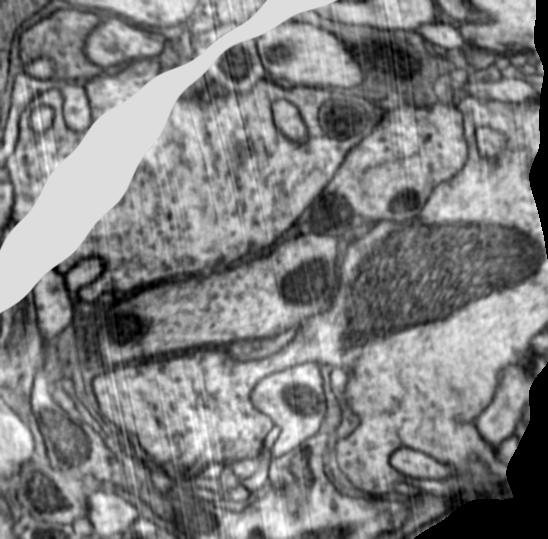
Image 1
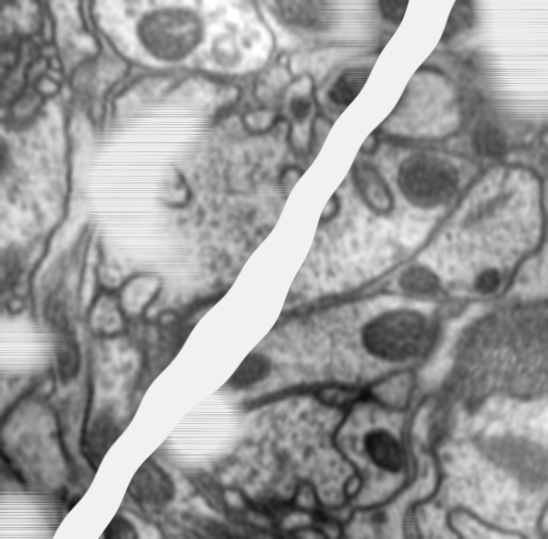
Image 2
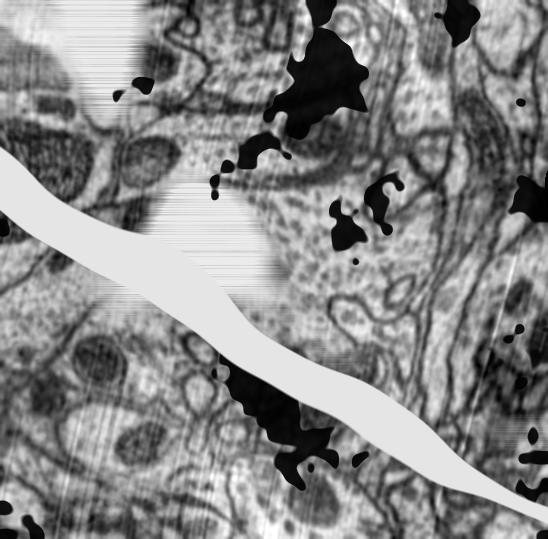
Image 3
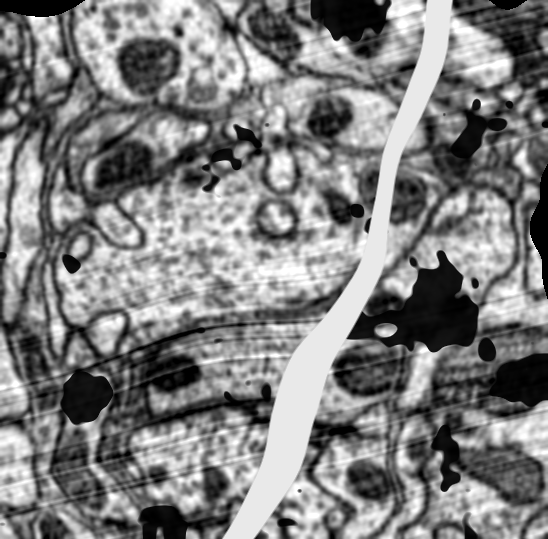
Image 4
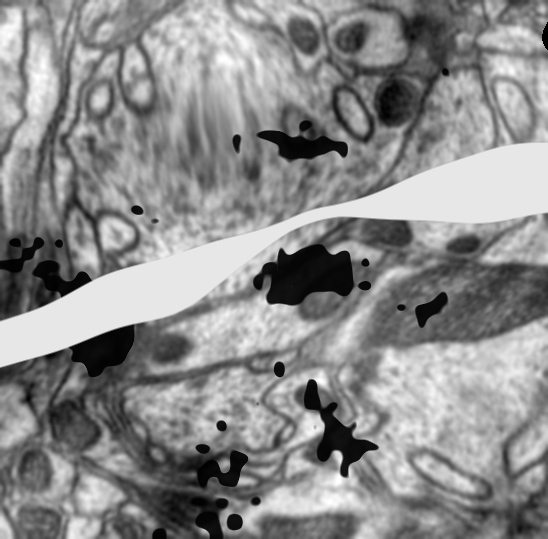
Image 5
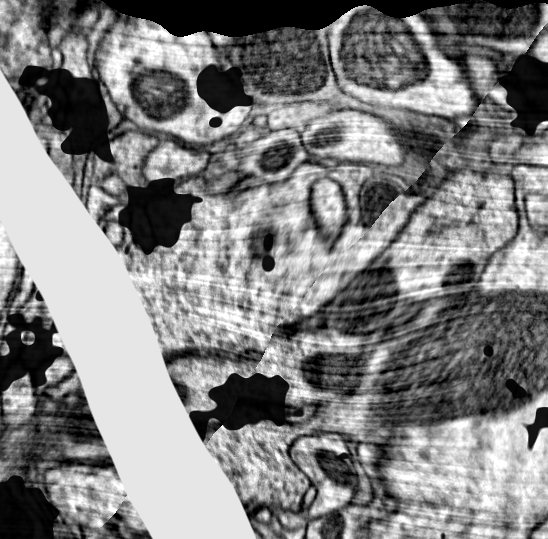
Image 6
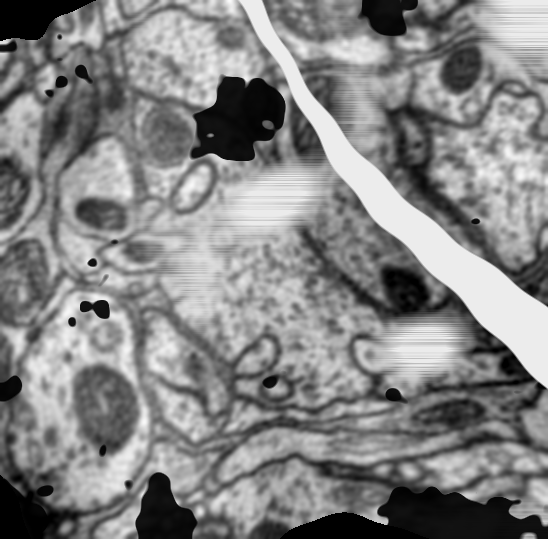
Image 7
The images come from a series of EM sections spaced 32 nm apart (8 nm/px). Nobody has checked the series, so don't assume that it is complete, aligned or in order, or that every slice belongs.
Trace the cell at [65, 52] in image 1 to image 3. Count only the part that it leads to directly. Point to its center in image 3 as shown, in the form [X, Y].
[348, 443]

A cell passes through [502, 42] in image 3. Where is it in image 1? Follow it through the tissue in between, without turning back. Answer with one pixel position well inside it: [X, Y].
[6, 442]

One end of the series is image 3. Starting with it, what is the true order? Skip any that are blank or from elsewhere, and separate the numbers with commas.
3, 4, 2, 7, 5, 6, 1

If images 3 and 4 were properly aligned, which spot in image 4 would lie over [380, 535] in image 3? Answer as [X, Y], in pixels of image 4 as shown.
[80, 31]

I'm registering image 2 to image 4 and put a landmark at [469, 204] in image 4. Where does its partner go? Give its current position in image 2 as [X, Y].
[502, 186]

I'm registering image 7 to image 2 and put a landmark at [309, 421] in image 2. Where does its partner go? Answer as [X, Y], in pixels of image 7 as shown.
[461, 156]

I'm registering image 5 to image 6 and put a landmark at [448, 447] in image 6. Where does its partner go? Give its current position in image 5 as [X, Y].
[415, 364]

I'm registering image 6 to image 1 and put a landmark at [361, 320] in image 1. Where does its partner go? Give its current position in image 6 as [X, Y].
[387, 407]

